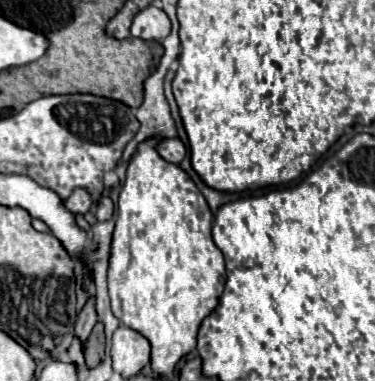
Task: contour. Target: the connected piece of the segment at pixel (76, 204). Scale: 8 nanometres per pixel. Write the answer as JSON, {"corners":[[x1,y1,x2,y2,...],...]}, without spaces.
{"corners":[[78,187,72,191,72,195,66,199,66,207,76,215,76,213,86,213,90,207,92,207,92,195]]}

